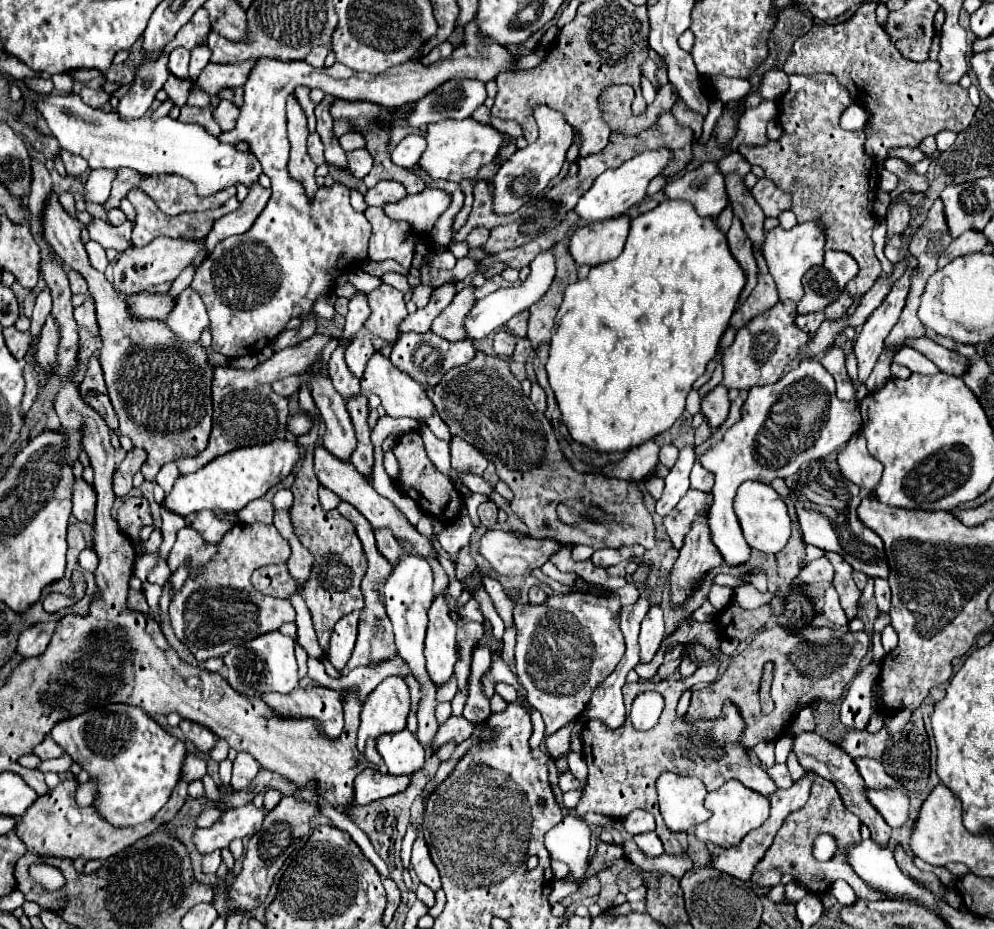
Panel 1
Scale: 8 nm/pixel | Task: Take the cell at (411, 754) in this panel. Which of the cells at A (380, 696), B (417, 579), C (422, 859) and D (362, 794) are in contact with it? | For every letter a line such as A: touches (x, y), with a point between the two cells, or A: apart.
A: touches (390, 732)
B: touches (420, 743)
C: apart
D: touches (398, 775)

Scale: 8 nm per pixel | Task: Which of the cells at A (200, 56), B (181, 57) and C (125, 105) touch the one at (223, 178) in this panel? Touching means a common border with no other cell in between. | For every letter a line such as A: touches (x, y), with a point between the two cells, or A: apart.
A: apart
B: apart
C: touches (128, 118)

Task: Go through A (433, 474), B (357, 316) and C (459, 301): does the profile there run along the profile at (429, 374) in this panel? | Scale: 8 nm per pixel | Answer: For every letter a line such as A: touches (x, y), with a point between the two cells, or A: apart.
A: apart
B: apart
C: touches (444, 337)

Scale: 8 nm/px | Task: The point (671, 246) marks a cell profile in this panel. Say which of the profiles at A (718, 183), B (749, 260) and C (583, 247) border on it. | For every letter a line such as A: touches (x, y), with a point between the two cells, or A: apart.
A: touches (693, 207)
B: touches (737, 264)
C: touches (621, 251)

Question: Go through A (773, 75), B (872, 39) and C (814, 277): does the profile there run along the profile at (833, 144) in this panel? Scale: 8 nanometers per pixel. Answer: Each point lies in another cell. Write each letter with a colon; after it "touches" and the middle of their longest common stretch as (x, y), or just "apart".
A: touches (785, 89)
B: touches (831, 76)
C: touches (852, 257)

